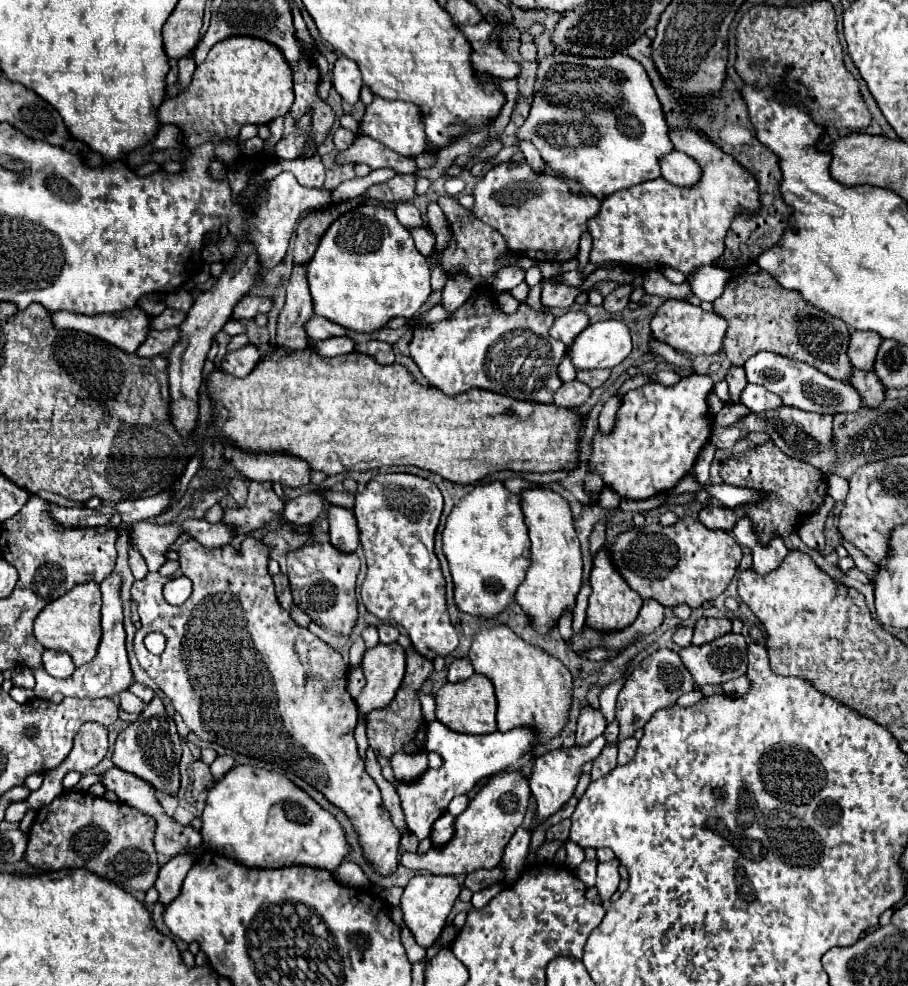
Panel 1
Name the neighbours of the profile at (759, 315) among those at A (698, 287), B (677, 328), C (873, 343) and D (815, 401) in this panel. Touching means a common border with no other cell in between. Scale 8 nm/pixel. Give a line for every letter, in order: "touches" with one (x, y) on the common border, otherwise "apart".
A: touches (722, 291)
B: touches (725, 330)
C: touches (847, 350)
D: touches (799, 361)

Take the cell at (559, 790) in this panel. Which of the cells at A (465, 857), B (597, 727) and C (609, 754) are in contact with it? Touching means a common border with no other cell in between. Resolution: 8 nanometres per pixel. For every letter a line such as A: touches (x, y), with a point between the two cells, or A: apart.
A: touches (529, 786)
B: touches (588, 743)
C: touches (601, 752)

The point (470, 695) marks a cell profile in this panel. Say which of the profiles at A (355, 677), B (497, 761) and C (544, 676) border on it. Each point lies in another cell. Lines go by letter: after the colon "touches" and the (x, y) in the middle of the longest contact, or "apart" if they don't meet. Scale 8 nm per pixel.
A: apart
B: touches (463, 732)
C: touches (494, 694)

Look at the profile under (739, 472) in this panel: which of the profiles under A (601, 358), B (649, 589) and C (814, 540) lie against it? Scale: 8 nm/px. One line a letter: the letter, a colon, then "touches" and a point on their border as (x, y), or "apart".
A: apart
B: touches (710, 527)
C: touches (819, 506)

